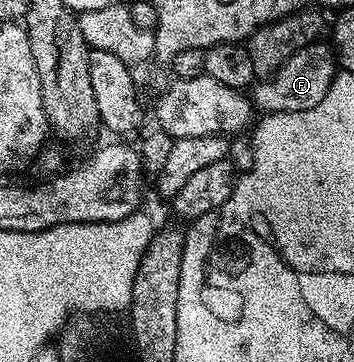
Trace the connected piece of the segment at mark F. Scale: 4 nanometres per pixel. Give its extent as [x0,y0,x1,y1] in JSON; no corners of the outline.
[249,45,337,114]

